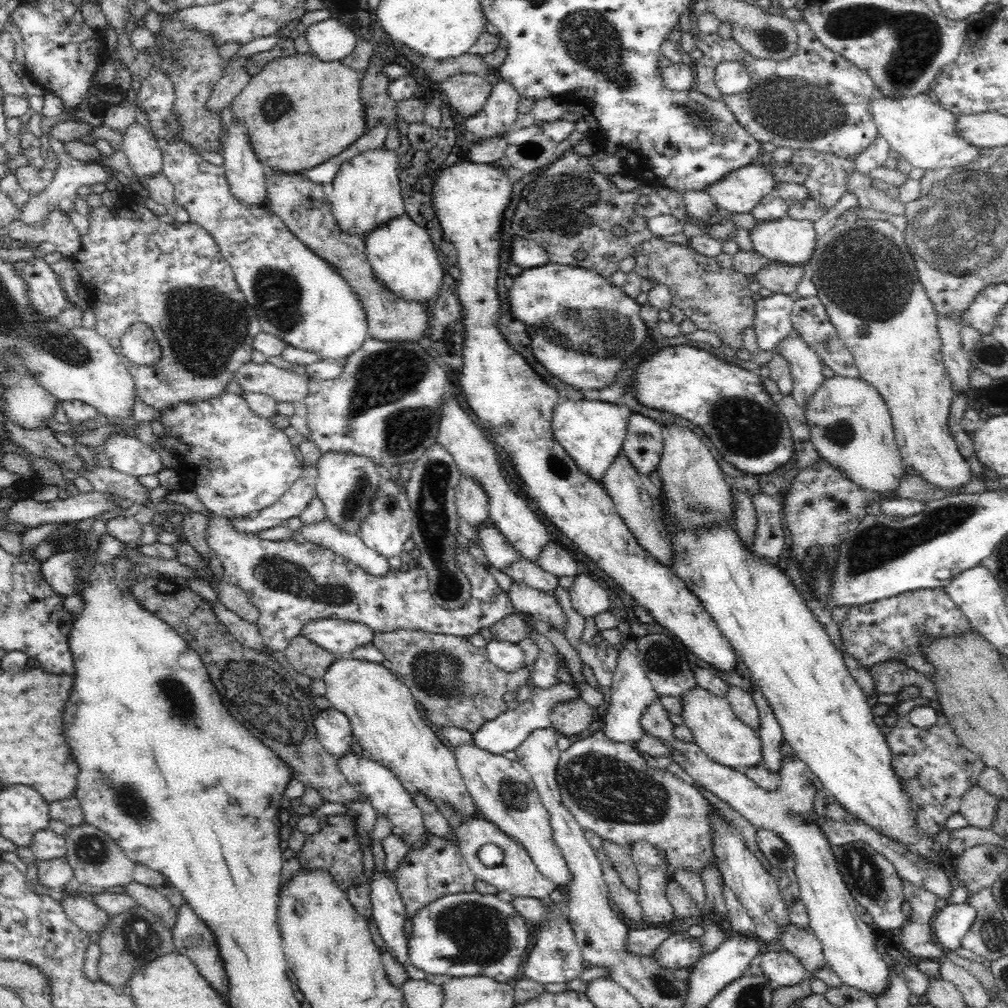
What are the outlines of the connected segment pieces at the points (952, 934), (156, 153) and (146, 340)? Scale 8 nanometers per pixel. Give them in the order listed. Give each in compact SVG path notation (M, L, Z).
M965 901L961 904L940 905L932 920L934 935L949 950L961 947L961 940L974 924L977 910Z
M135 123L126 130L122 151L128 157L134 173L142 180L163 173L163 155L159 142L144 126Z
M136 322L121 338L121 353L131 366L149 367L159 361L161 346L147 324Z

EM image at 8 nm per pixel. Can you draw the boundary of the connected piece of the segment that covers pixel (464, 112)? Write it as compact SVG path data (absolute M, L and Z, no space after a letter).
M459 74L443 80L440 90L448 97L449 109L467 119L484 106L493 86L484 76Z

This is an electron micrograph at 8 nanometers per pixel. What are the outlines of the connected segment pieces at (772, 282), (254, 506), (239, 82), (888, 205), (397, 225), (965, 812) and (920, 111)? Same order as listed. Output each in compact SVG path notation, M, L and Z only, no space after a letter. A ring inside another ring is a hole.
M770 262L756 274L755 279L770 292L792 295L806 272L807 269L802 266Z
M227 391L222 392L218 398L212 398L212 400L206 400L206 402L203 400L196 402L196 404L184 404L182 402L182 404L177 404L174 409L158 412L160 412L161 415L161 418L158 419L158 421L160 421L160 424L164 427L163 434L165 434L165 436L179 438L184 444L189 444L191 446L191 450L183 455L184 458L182 458L181 461L183 468L178 470L180 477L182 477L182 486L180 486L181 490L190 490L190 492L194 492L194 494L198 495L200 502L213 514L234 519L236 517L246 517L250 512L256 513L257 511L261 511L266 507L272 506L272 504L274 504L274 502L276 502L282 494L292 486L292 483L300 476L300 474L302 474L302 462L298 461L298 458L294 455L294 449L290 444L288 436L282 431L282 429L273 427L269 418L260 418L254 415L246 403L244 395L240 396Z
M234 58L232 64L227 66L220 80L216 81L211 95L206 102L206 108L209 112L221 112L229 106L236 98L237 94L247 85L251 77L246 74L245 66L249 58Z
M858 171L847 175L846 189L858 199L858 205L864 209L876 212L889 213L890 215L905 215L906 205L900 200L893 200L885 192L878 191L871 184L871 179Z
M408 213L392 218L376 230L364 234L363 240L368 263L376 278L398 298L425 305L425 302L436 300L440 296L440 288L446 274L444 259L428 232L418 226Z
M980 785L970 786L962 796L959 812L968 820L970 826L990 829L996 818L999 800Z
M928 92L903 97L886 97L877 93L870 99L869 111L880 135L892 150L912 167L940 170L948 166L966 166L980 158L982 149L966 143L956 131L957 115L934 103Z

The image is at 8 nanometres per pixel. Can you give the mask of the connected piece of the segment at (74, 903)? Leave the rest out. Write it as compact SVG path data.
M65 894L59 903L66 916L82 930L88 933L100 933L107 927L110 914L100 910L92 901L88 901L83 896Z

